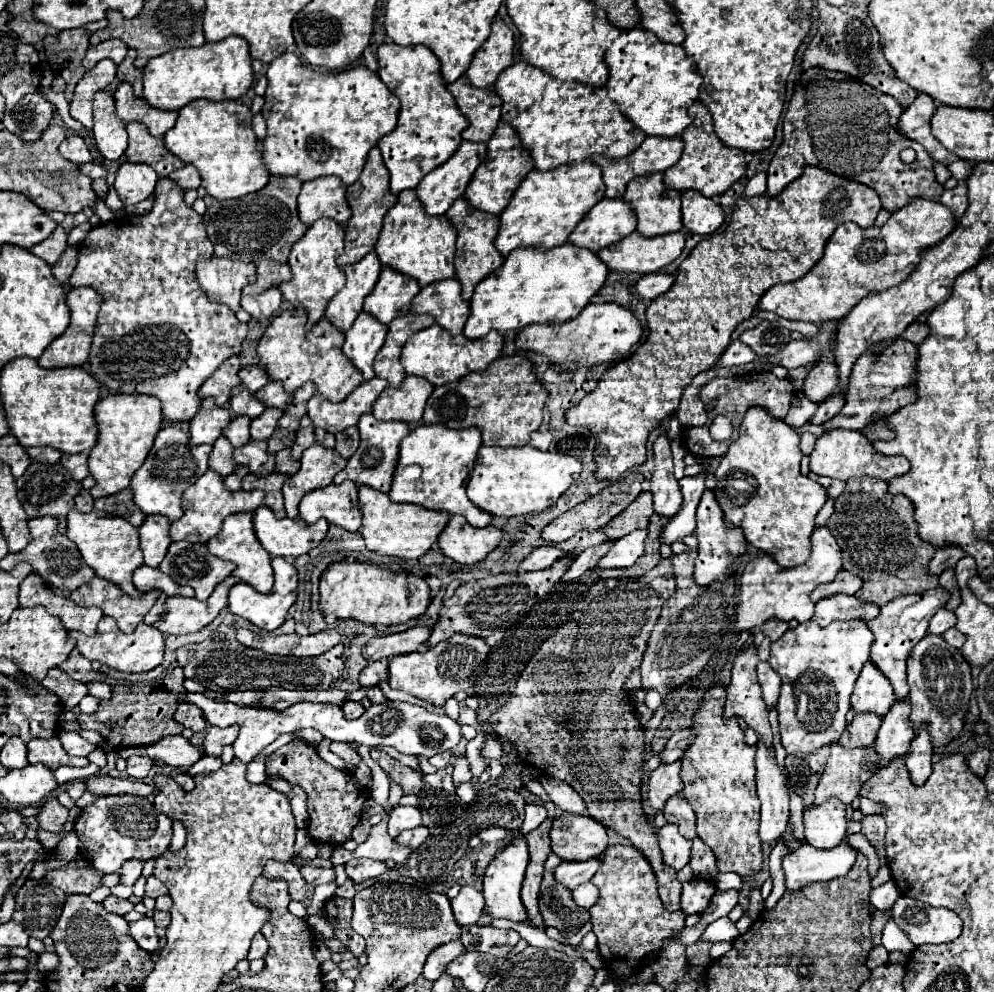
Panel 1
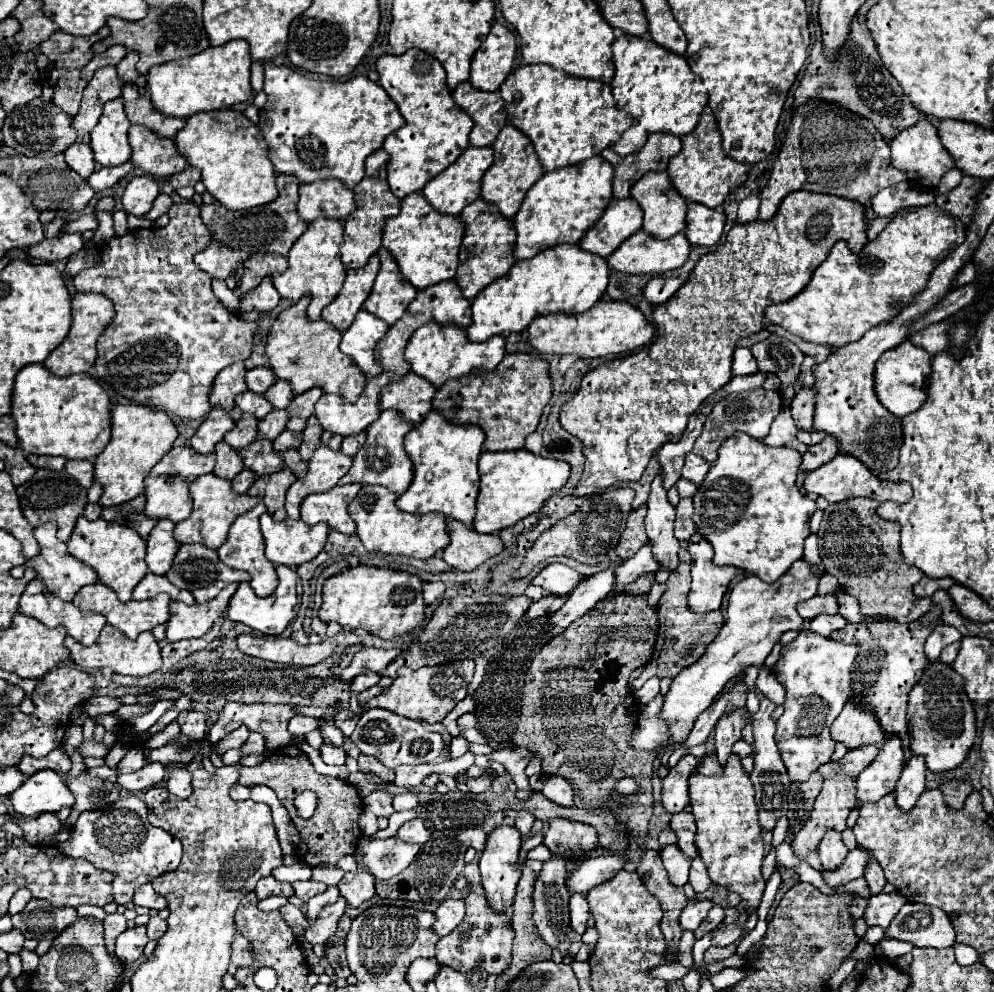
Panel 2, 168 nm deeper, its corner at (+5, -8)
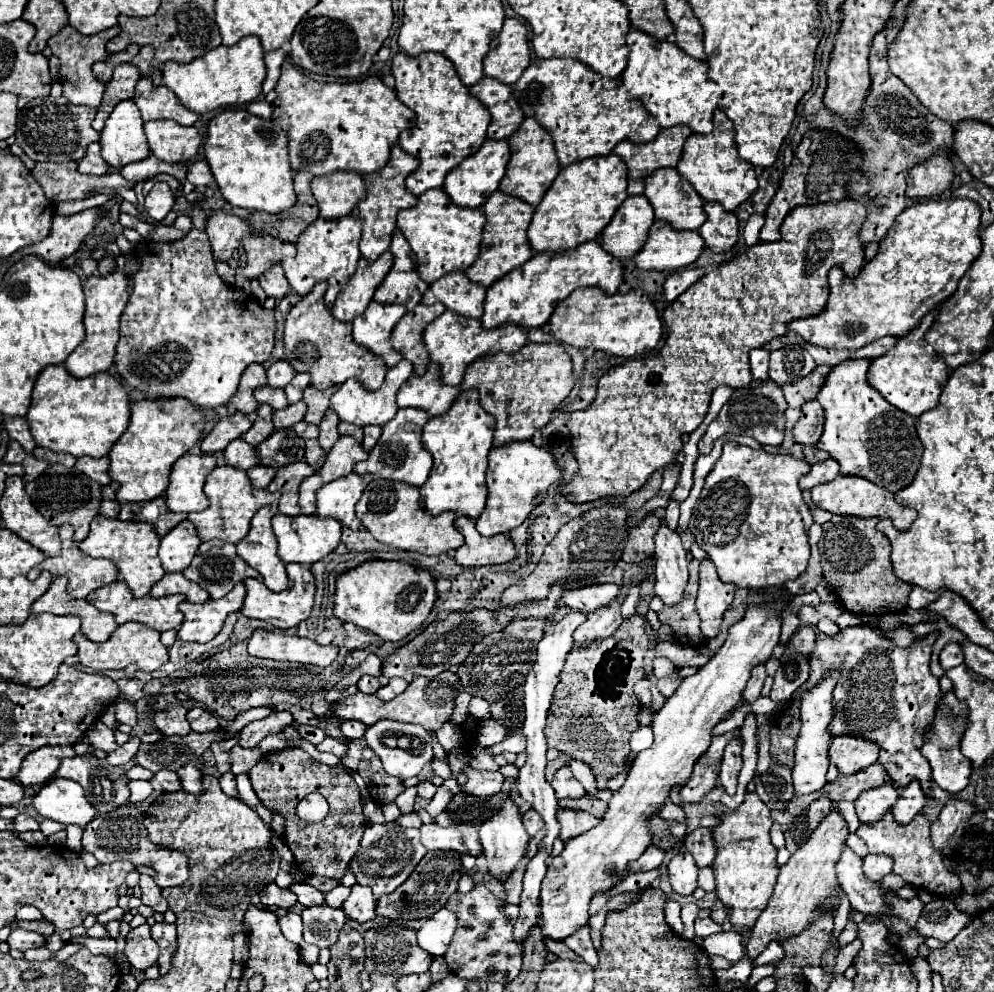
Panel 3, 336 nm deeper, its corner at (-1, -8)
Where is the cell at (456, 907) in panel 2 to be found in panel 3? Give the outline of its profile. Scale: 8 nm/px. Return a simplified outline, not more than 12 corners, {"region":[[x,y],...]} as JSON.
{"region":[[440,908],[418,930],[418,946],[442,956],[456,916]]}

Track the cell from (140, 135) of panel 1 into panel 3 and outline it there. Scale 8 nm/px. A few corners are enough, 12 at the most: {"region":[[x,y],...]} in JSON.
{"region":[[174,120],[144,124],[150,150],[164,162],[192,162],[202,132]]}

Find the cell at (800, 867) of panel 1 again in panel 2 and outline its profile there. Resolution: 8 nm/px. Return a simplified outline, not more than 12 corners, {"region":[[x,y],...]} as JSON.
{"region":[[850,850],[836,870],[822,870],[830,888],[848,884],[864,874],[868,854]]}

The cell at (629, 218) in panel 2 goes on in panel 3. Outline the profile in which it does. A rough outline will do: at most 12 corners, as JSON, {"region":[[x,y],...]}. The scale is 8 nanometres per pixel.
{"region":[[628,196],[604,228],[604,250],[636,256],[654,224],[644,196]]}

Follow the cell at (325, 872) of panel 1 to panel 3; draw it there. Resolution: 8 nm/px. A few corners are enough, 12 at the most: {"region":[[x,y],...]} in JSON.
{"region":[[292,884],[290,890],[302,906],[324,904],[324,894],[308,884]]}

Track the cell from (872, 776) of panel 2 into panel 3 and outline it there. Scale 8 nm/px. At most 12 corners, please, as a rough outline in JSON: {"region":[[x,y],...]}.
{"region":[[892,782],[856,800],[862,824],[878,822],[898,800]]}

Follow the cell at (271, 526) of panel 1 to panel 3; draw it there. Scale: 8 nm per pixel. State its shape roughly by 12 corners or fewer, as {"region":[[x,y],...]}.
{"region":[[316,514],[272,520],[278,556],[308,564],[330,554],[342,524]]}

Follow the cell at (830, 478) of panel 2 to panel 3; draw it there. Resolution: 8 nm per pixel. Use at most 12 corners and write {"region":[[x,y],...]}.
{"region":[[838,476],[812,490],[832,514],[890,518],[906,532],[916,510],[860,476]]}

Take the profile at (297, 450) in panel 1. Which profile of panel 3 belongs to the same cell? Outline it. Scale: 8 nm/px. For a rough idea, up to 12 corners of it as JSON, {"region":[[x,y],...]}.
{"region":[[328,408],[320,422],[318,442],[324,452],[340,438],[334,410]]}

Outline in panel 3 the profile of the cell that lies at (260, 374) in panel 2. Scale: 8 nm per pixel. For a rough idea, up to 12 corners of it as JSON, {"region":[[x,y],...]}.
{"region":[[286,360],[268,368],[268,386],[284,388],[296,370]]}

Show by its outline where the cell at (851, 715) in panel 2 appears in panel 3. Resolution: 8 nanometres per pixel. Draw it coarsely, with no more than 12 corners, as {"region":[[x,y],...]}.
{"region":[[834,736],[830,764],[842,776],[866,770],[878,760],[876,744]]}

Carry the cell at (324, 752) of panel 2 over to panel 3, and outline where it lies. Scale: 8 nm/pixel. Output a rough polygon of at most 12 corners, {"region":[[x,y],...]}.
{"region":[[326,736],[316,750],[344,756],[344,742]]}

